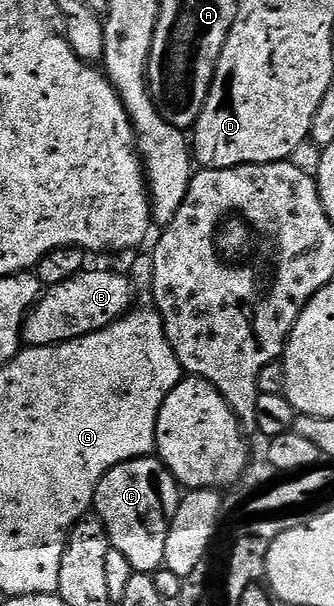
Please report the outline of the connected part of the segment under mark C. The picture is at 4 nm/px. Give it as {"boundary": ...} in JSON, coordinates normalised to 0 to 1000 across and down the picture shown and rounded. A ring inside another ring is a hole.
{"boundary":[[[443,751],[335,774],[296,795],[275,838],[317,870],[332,904],[359,908],[404,944],[458,947],[491,932],[491,899],[503,896],[512,853],[503,840],[536,818],[539,800],[497,767],[458,751]]]}

